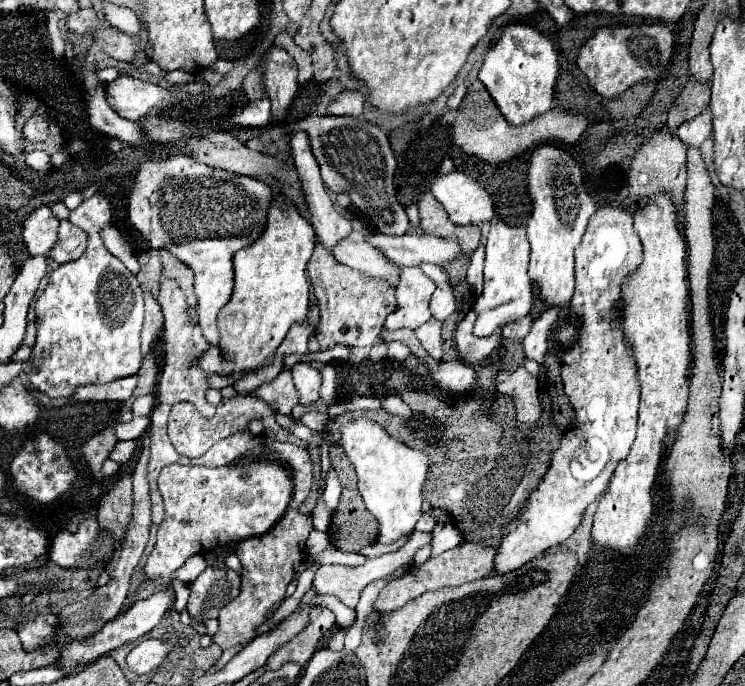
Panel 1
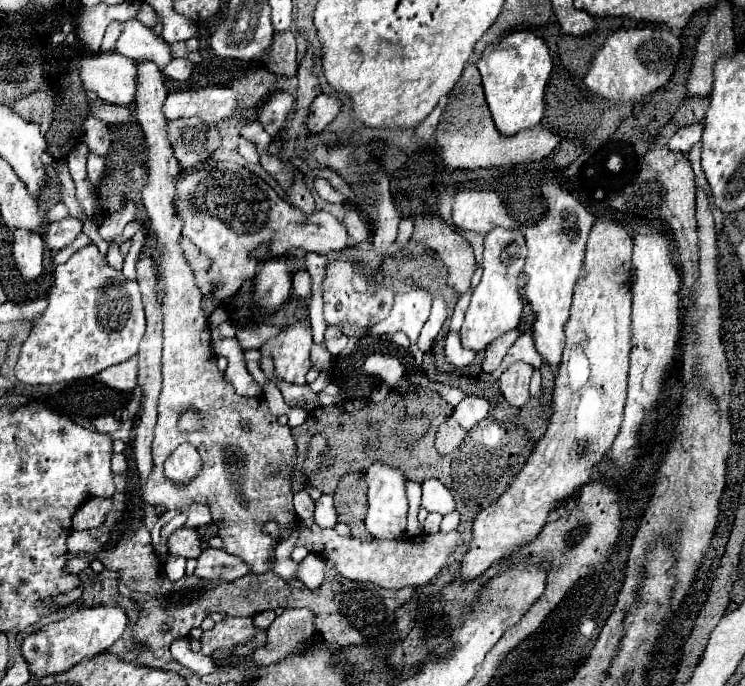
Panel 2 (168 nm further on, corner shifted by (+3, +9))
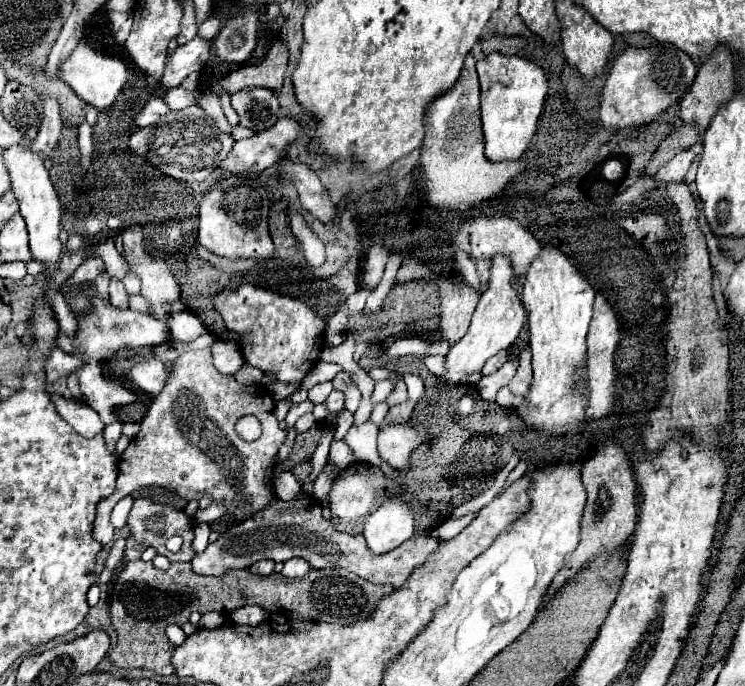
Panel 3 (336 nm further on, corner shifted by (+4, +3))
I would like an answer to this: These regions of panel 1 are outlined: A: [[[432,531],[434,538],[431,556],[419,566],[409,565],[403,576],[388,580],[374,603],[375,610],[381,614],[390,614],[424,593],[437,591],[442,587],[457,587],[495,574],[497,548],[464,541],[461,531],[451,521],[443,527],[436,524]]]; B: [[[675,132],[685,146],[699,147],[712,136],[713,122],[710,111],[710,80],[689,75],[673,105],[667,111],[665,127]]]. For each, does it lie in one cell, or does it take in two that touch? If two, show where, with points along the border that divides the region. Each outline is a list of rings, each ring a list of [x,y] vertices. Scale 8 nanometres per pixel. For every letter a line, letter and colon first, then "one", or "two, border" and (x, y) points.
A: two, border (463, 540), (453, 548), (431, 556)
B: two, border (709, 106), (695, 117), (684, 120), (675, 131)

